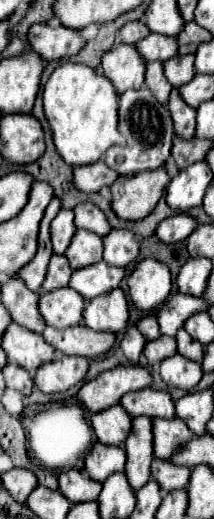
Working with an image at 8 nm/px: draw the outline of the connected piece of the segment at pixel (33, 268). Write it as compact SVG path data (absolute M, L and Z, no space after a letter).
M52 198L52 202L48 204L48 208L44 210L44 218L40 222L40 232L38 232L38 252L36 256L20 270L16 272L16 276L32 290L32 292L40 292L40 286L46 278L46 268L52 256L52 244L50 244L50 222L52 218L60 212L60 202L56 202L56 198Z

